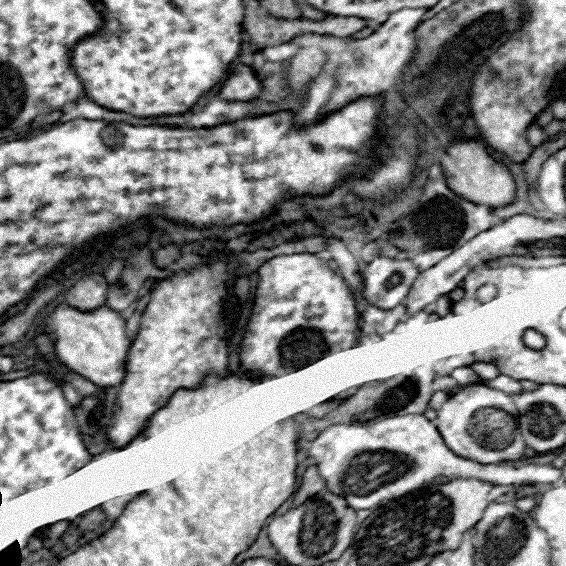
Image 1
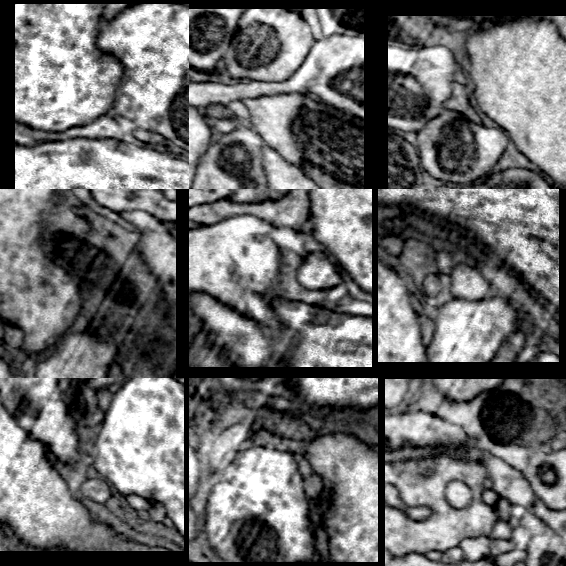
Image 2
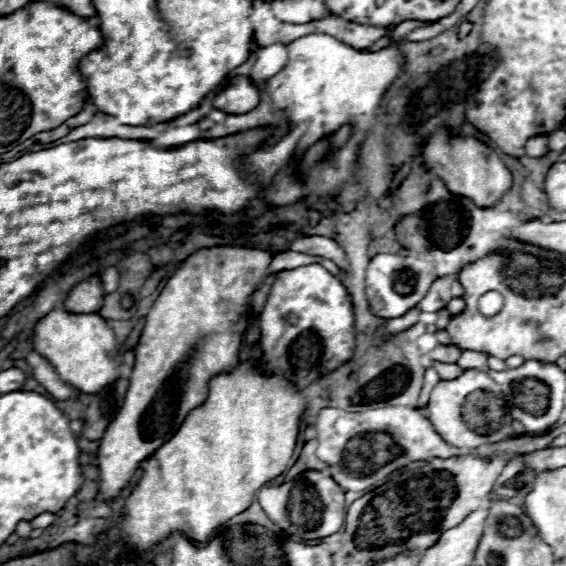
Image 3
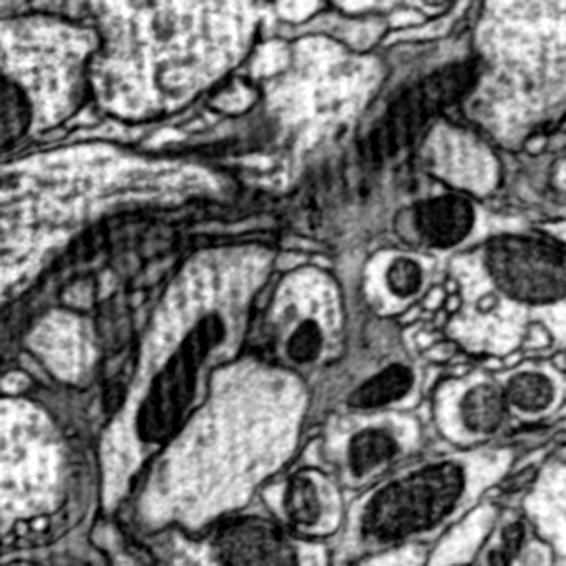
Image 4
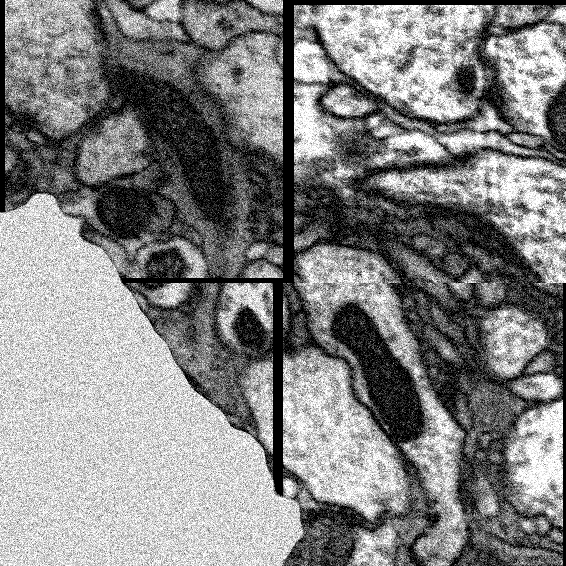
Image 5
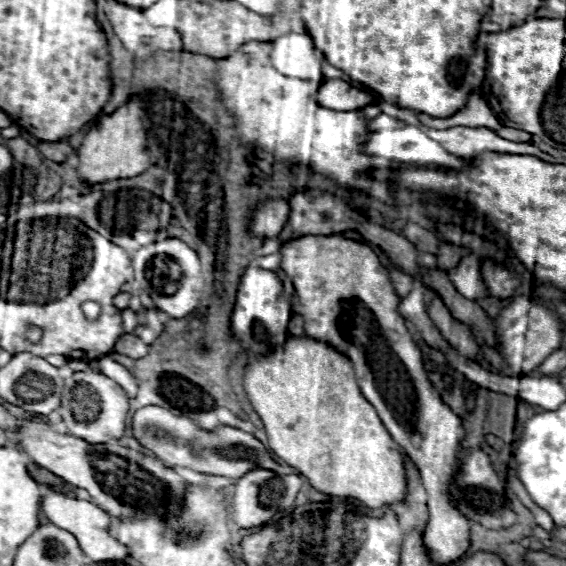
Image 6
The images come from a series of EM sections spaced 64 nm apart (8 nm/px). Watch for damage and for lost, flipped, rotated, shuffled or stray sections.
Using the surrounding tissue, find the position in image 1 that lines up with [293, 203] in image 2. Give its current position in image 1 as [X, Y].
[263, 19]

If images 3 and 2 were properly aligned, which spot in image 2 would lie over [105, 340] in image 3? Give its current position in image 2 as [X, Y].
[453, 324]

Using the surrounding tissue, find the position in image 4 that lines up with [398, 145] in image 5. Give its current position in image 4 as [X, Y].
[178, 140]

